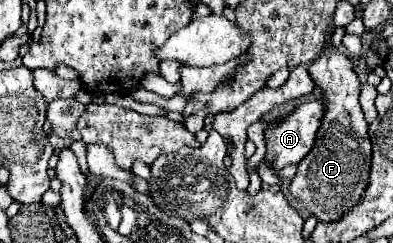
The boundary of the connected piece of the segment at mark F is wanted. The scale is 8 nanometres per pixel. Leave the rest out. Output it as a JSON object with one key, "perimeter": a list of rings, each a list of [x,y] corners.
{"perimeter":[[[336,49],[322,51],[320,59],[310,65],[310,77],[320,89],[324,103],[324,115],[316,133],[314,147],[300,161],[296,177],[290,181],[290,197],[296,199],[308,215],[318,221],[338,221],[354,205],[358,205],[368,189],[368,177],[372,167],[372,143],[368,137],[368,123],[360,109],[360,79],[352,61]]]}

